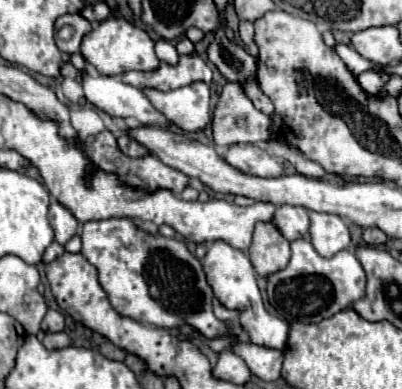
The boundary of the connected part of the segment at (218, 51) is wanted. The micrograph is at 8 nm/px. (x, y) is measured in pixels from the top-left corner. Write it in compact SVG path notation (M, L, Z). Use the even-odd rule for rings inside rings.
M216 29L214 41L208 45L208 61L228 83L238 83L246 97L266 115L272 115L274 105L268 95L262 93L256 81L256 59L246 53L244 47L236 45L224 35L224 29Z

